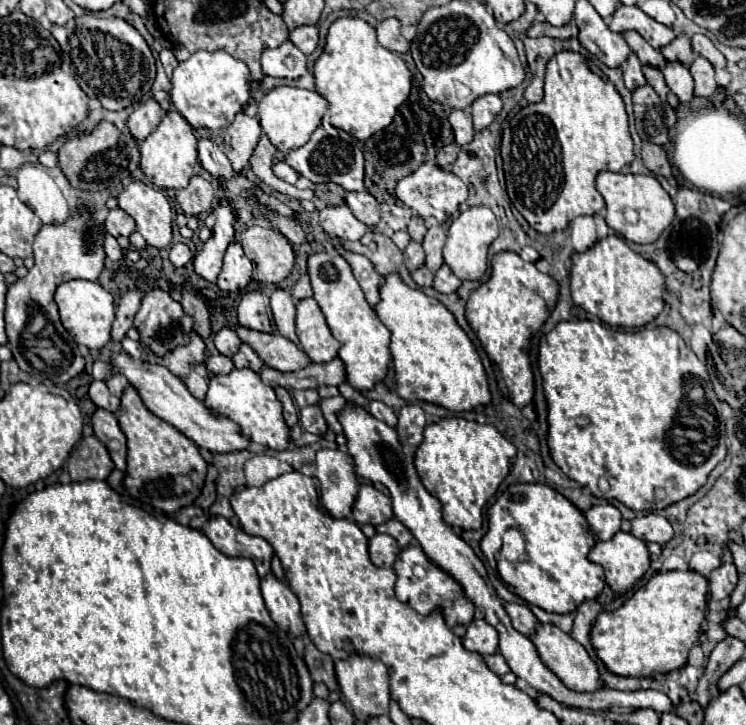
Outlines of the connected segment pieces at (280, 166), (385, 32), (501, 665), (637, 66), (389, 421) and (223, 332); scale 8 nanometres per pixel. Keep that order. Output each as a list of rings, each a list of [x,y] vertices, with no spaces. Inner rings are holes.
[[[277,162],[277,164],[273,166],[273,174],[275,174],[277,178],[289,182],[289,184],[295,184],[297,178],[299,178],[299,174],[293,174],[293,170],[289,170],[289,166],[285,166],[285,162]]]
[[[387,18],[377,24],[377,40],[383,48],[397,54],[405,54],[409,50],[409,42],[403,38],[401,22],[397,22],[397,18]]]
[[[495,652],[495,654],[491,654],[491,656],[485,656],[485,662],[487,662],[487,666],[489,666],[497,676],[503,676],[503,674],[509,672],[509,666],[507,666],[505,658],[503,658],[499,652]]]
[[[631,54],[623,64],[621,64],[621,70],[623,70],[623,80],[625,80],[625,86],[627,90],[635,90],[639,86],[645,86],[645,76],[641,72],[641,62],[637,62],[637,56]]]
[[[371,402],[369,404],[369,412],[377,418],[377,420],[383,420],[387,426],[395,426],[397,424],[397,416],[395,416],[395,412],[387,406],[387,404],[383,404],[383,402]]]
[[[225,326],[217,334],[213,334],[213,344],[223,356],[233,358],[233,354],[237,354],[237,350],[241,346],[241,340],[237,338],[237,334],[229,326]]]

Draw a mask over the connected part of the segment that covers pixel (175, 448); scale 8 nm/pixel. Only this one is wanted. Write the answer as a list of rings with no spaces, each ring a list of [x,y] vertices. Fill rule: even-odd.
[[[127,386],[121,398],[121,406],[117,410],[117,422],[127,438],[127,470],[125,470],[125,490],[127,494],[141,506],[149,506],[157,512],[167,516],[175,514],[183,506],[193,504],[199,496],[205,474],[207,462],[199,454],[199,448],[193,440],[183,436],[177,428],[163,422],[155,414],[151,414],[145,404],[141,402],[137,390]],[[189,472],[199,474],[195,480],[189,478]]]

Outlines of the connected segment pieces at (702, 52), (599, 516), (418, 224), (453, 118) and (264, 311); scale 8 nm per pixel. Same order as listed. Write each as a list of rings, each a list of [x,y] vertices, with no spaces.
[[[693,34],[693,36],[691,36],[691,46],[693,46],[693,50],[695,50],[699,56],[707,58],[715,68],[725,68],[725,56],[713,46],[713,42],[711,42],[707,36],[703,36],[703,34]]]
[[[611,504],[591,506],[585,512],[585,518],[593,528],[597,540],[609,540],[617,530],[621,530],[621,512]]]
[[[413,216],[411,222],[409,222],[409,228],[407,228],[407,230],[409,230],[411,240],[421,242],[423,236],[425,236],[425,232],[427,232],[427,222],[425,222],[423,218],[419,218],[419,216]]]
[[[453,110],[449,114],[449,122],[453,126],[453,134],[455,134],[455,142],[459,146],[469,144],[473,140],[473,122],[471,122],[471,110]]]
[[[247,292],[241,296],[237,306],[237,320],[241,326],[259,330],[259,332],[275,332],[275,324],[271,320],[269,296],[263,292]]]

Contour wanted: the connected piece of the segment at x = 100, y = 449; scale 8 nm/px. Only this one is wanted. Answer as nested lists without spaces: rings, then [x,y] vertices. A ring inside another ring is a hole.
[[[87,436],[83,438],[67,460],[67,470],[73,482],[85,482],[85,480],[105,480],[111,470],[115,468],[107,448],[95,438]]]

